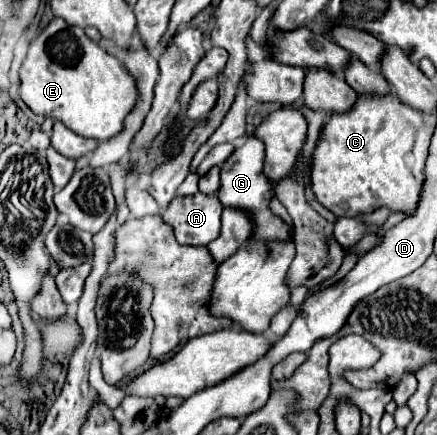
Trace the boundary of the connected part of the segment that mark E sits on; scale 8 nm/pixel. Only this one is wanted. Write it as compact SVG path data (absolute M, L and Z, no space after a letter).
M59 17L31 41L19 79L21 99L35 115L61 121L77 135L97 141L105 141L123 129L123 119L137 99L135 81L121 69L119 61L91 41L81 27L67 25Z

